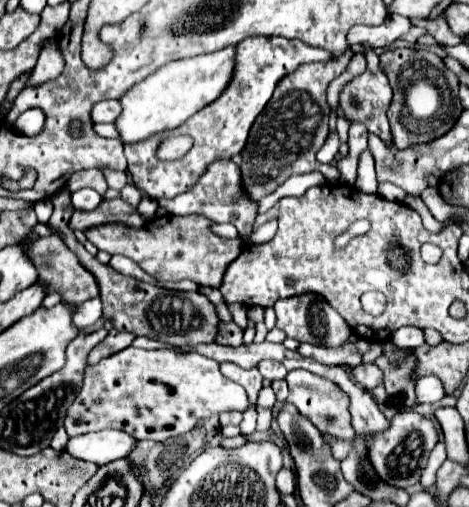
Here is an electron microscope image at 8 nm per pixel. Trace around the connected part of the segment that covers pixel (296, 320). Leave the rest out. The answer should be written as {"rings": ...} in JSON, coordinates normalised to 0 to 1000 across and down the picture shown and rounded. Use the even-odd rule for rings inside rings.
{"rings":[[[652,576],[627,588],[623,584],[601,588],[584,600],[584,611],[588,611],[588,647],[606,651],[614,667],[627,667],[635,675],[661,675],[695,686],[725,686],[751,663],[751,651],[738,639],[738,631],[704,600],[695,600],[682,580],[674,584],[670,576]]]}

